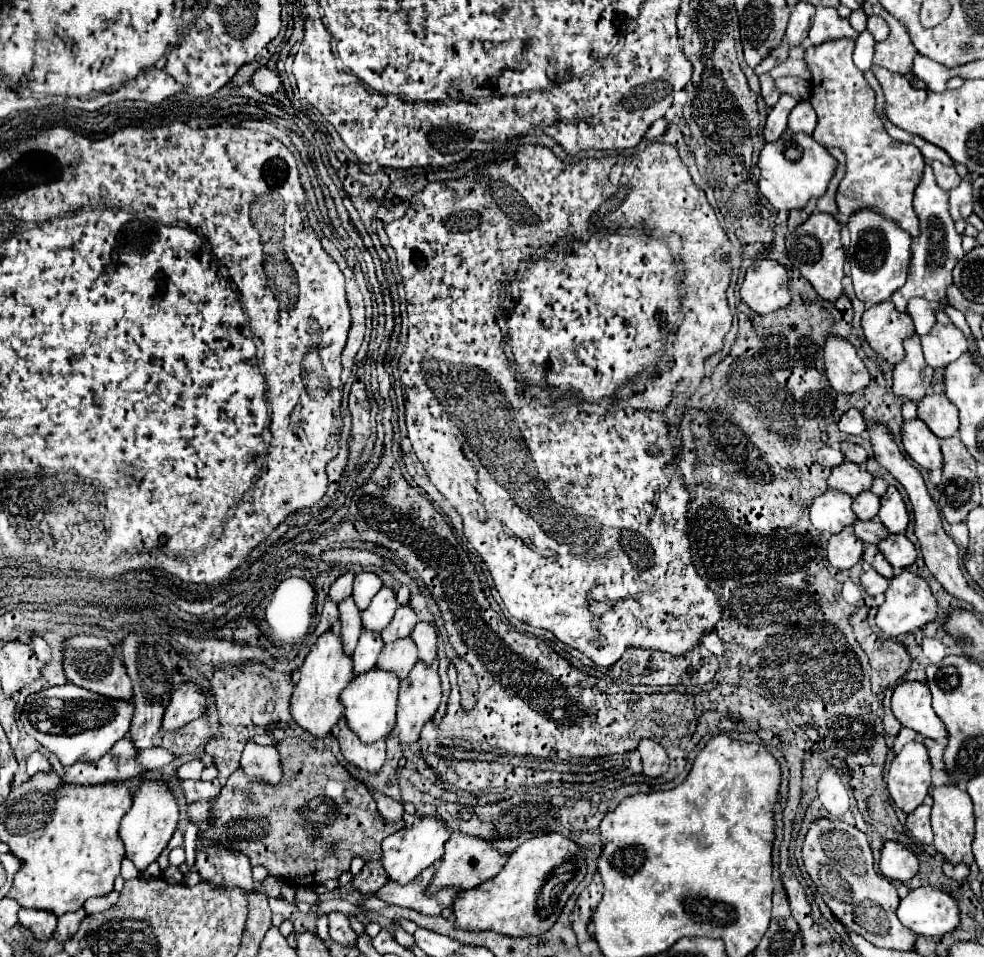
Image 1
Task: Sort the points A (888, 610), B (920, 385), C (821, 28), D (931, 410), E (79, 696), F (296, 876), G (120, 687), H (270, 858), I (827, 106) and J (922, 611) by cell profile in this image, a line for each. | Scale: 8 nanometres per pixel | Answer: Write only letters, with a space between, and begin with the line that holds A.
A J
B
C
D
E
F H
G
I

